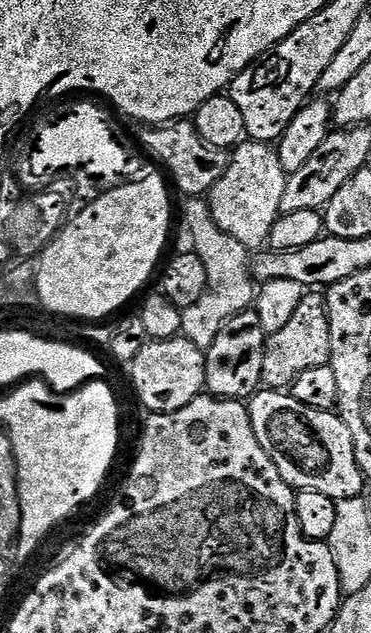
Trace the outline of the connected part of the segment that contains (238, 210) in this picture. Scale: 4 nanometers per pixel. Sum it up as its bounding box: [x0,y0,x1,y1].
[208,140,288,251]

